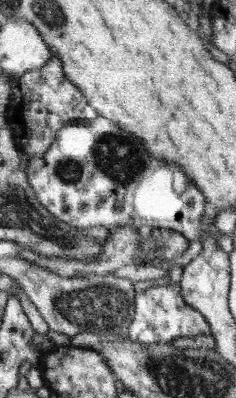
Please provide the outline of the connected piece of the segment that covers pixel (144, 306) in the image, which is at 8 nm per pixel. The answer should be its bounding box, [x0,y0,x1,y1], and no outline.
[127,283,212,343]

